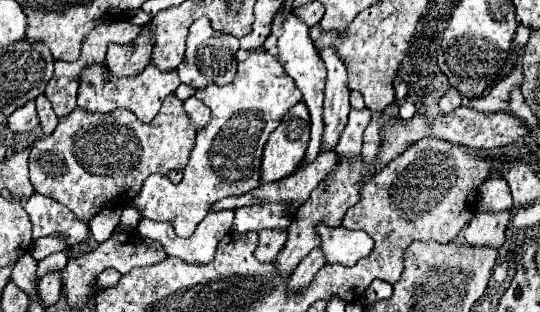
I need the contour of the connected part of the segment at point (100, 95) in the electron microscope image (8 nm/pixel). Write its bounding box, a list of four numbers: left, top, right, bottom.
[77,64,179,122]

